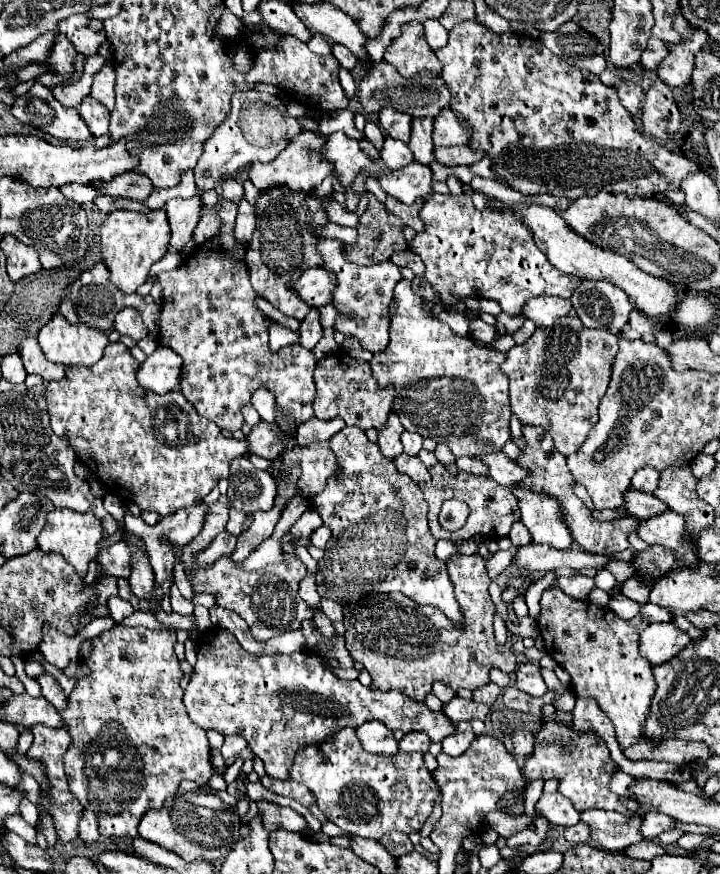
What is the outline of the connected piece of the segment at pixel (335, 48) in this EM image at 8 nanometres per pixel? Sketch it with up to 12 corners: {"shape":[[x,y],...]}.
{"shape":[[332,44],[334,58],[348,70],[358,62],[346,46]]}

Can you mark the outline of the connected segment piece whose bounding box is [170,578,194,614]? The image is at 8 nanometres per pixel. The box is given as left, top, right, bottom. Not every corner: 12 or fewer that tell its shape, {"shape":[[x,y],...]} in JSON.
{"shape":[[174,578],[170,584],[172,610],[192,614],[194,604],[180,594]]}

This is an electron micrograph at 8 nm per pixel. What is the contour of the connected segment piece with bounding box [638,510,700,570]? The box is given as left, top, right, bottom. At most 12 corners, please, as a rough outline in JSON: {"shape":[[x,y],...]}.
{"shape":[[672,510],[642,522],[638,536],[666,546],[678,568],[700,566],[686,520]]}

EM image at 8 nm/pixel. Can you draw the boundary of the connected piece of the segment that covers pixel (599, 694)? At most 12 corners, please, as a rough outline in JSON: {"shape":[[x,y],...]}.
{"shape":[[542,594],[546,652],[594,698],[622,750],[640,740],[656,682],[638,652],[650,602],[622,620],[608,606]]}

